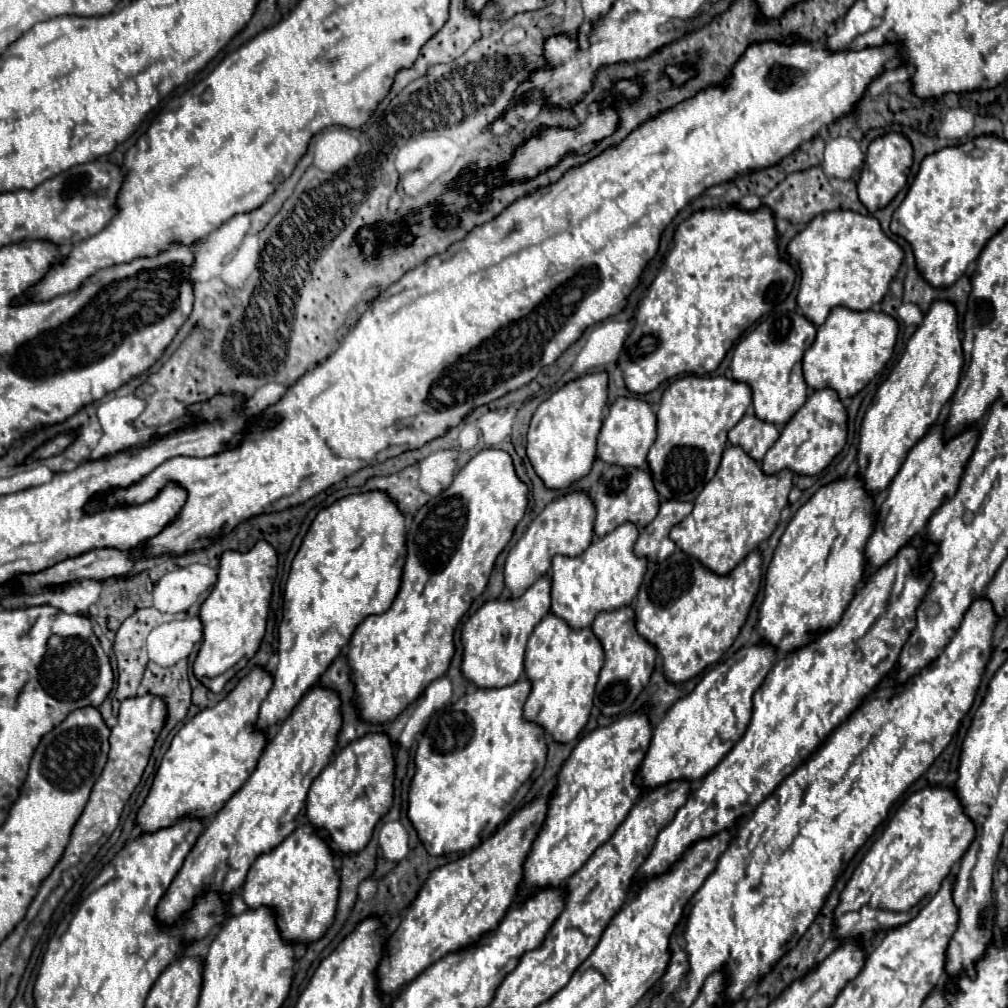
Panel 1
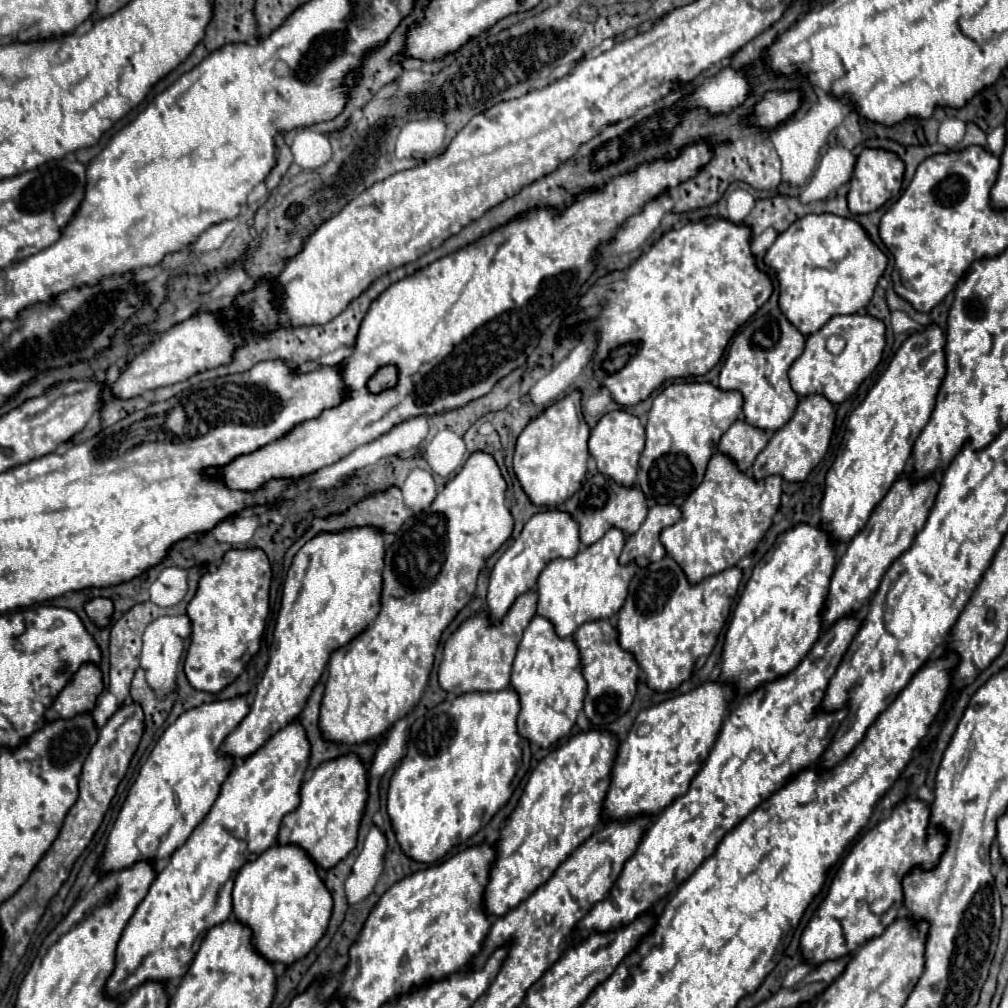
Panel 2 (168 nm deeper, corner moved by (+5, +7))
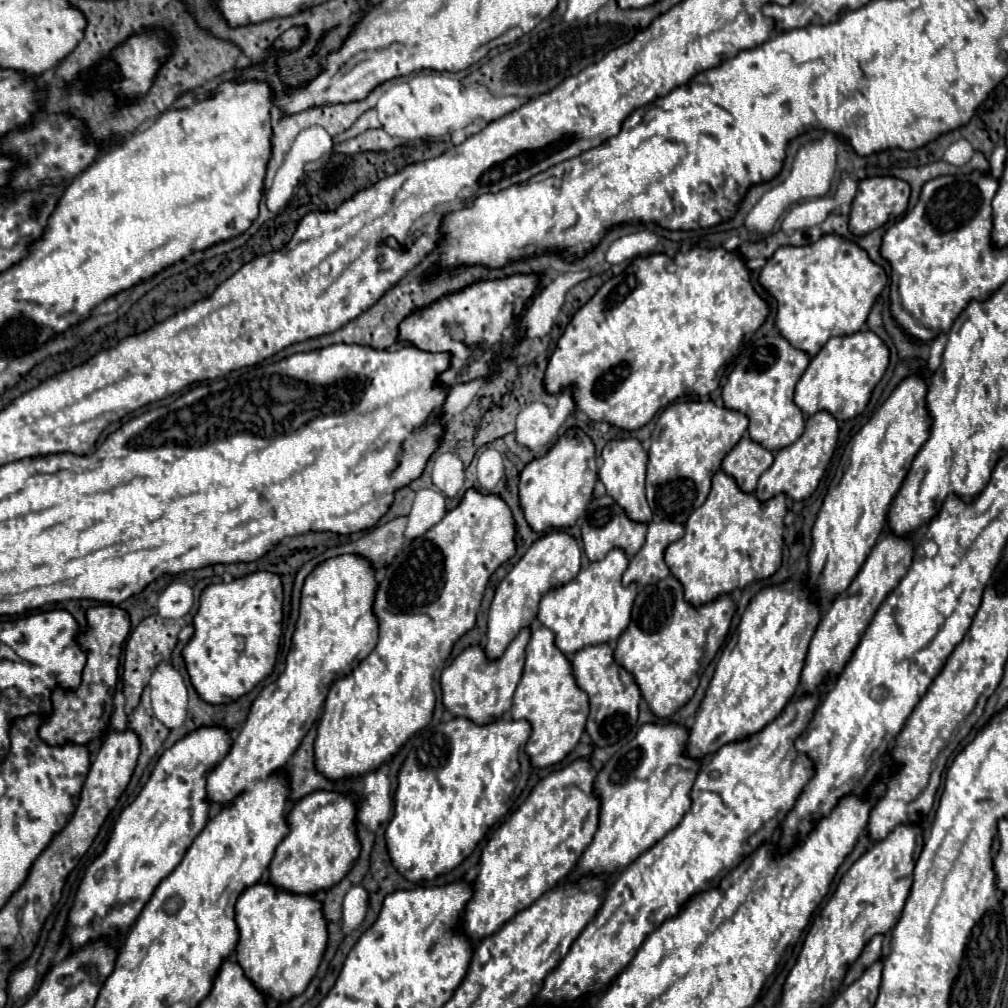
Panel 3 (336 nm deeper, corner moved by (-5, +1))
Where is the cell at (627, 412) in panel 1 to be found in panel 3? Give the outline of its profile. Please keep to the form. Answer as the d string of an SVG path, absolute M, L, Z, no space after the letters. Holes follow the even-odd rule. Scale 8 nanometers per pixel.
M634 436L610 440L602 450L602 464L598 470L600 482L606 486L606 492L626 510L626 514L636 522L650 522L650 506L646 502L644 494L644 476L646 476L646 464L648 464L648 452L644 450L642 442Z

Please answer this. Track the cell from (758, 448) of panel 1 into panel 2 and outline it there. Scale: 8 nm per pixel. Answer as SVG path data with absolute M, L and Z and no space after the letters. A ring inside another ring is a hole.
M736 420L730 430L720 438L718 452L726 454L744 474L748 474L754 464L754 458L764 450L768 440L768 432L750 426L744 420Z

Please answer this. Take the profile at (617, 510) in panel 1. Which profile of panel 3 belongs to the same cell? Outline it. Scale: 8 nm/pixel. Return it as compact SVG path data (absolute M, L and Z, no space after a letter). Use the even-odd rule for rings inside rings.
M604 494L600 498L592 498L588 502L586 514L582 518L582 542L584 542L584 554L588 556L588 560L602 560L612 548L624 548L628 556L634 556L642 544L644 544L644 536L646 536L646 522L634 522L628 518L628 514L624 512L624 508L620 508L616 504L616 500L612 500L612 496Z

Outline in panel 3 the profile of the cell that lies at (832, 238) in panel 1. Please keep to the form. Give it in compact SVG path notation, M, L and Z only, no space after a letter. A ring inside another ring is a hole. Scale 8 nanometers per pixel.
M832 234L808 246L780 246L760 272L760 284L778 302L776 326L780 334L808 356L816 356L832 336L862 330L886 282L884 268L872 262L866 250Z

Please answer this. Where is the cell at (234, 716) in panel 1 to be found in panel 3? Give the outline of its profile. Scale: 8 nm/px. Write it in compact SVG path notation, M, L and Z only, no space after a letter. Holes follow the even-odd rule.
M202 726L196 728L194 732L186 734L182 740L178 740L172 748L168 748L160 760L154 766L154 772L150 774L146 786L142 788L142 792L138 794L138 798L122 810L112 836L106 844L106 850L88 866L86 876L78 888L74 906L70 910L70 928L66 930L66 934L72 940L72 946L84 946L86 942L98 938L98 936L118 936L124 934L128 930L128 926L138 918L140 910L144 908L144 904L150 900L152 892L156 890L156 886L160 884L160 880L164 880L164 876L168 876L184 858L184 852L190 848L190 844L194 842L194 838L202 832L202 828L206 826L208 818L210 818L210 806L212 800L208 798L208 790L206 790L206 780L210 776L210 772L216 768L216 764L230 752L232 744L230 744L230 732L224 730L222 726Z

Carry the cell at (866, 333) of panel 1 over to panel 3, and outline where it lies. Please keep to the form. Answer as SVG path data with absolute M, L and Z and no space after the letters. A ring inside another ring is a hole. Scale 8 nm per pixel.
M860 330L846 336L834 336L826 346L810 360L806 372L796 384L794 402L806 414L816 414L820 410L830 412L836 420L848 420L858 416L888 368L888 346L872 330Z

